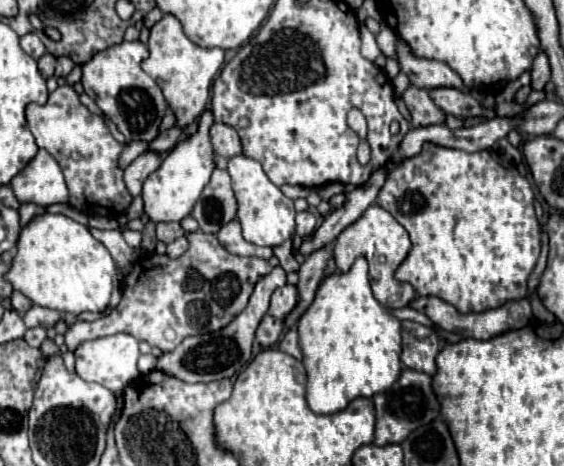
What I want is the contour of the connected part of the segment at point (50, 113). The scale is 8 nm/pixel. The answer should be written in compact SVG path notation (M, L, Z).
M58 86L44 106L28 104L26 120L38 148L48 150L62 166L70 192L70 206L88 216L100 214L108 218L118 218L130 206L132 196L128 194L122 180L122 170L118 168L122 144L114 140L104 118L92 114L80 102L80 96L72 86Z

